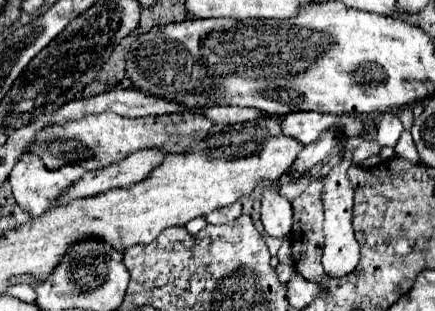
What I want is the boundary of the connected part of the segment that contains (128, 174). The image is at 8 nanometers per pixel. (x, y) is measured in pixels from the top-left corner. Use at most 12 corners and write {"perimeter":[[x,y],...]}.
{"perimeter":[[140,150],[124,162],[86,170],[54,206],[144,180],[164,158]]}

